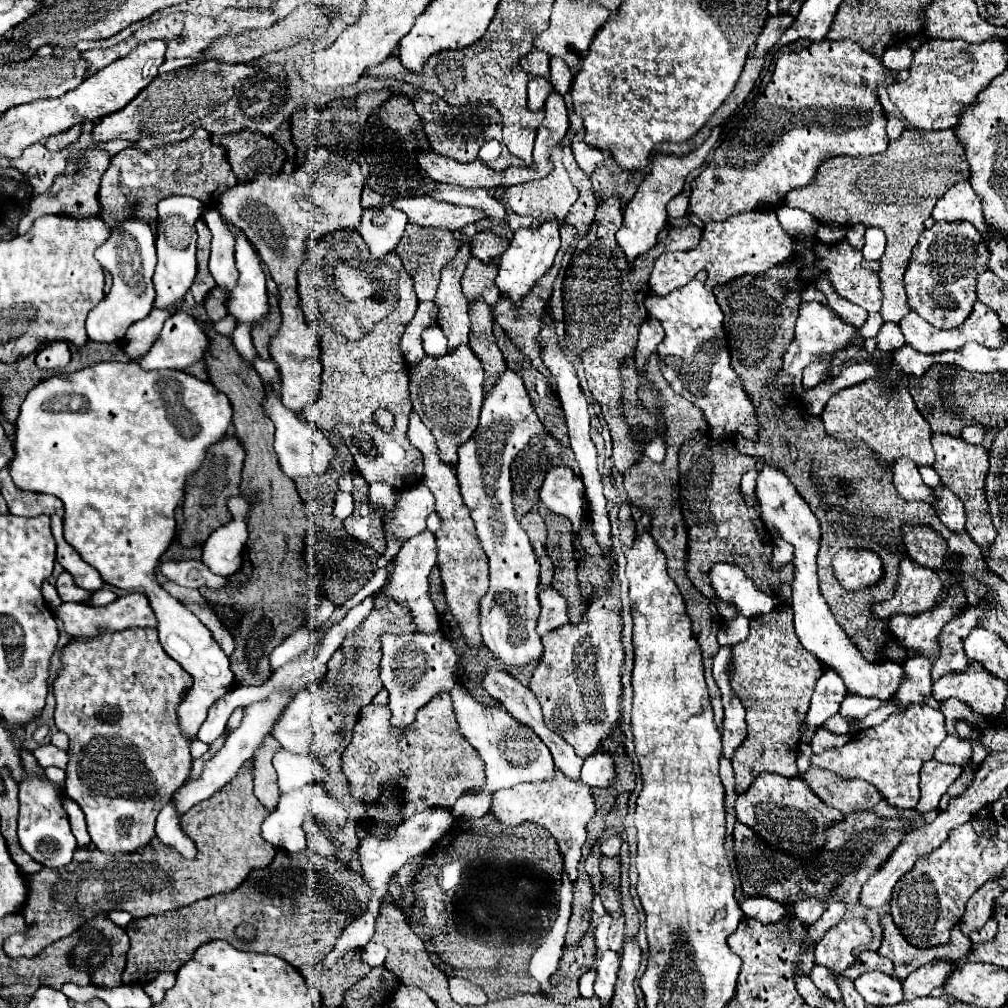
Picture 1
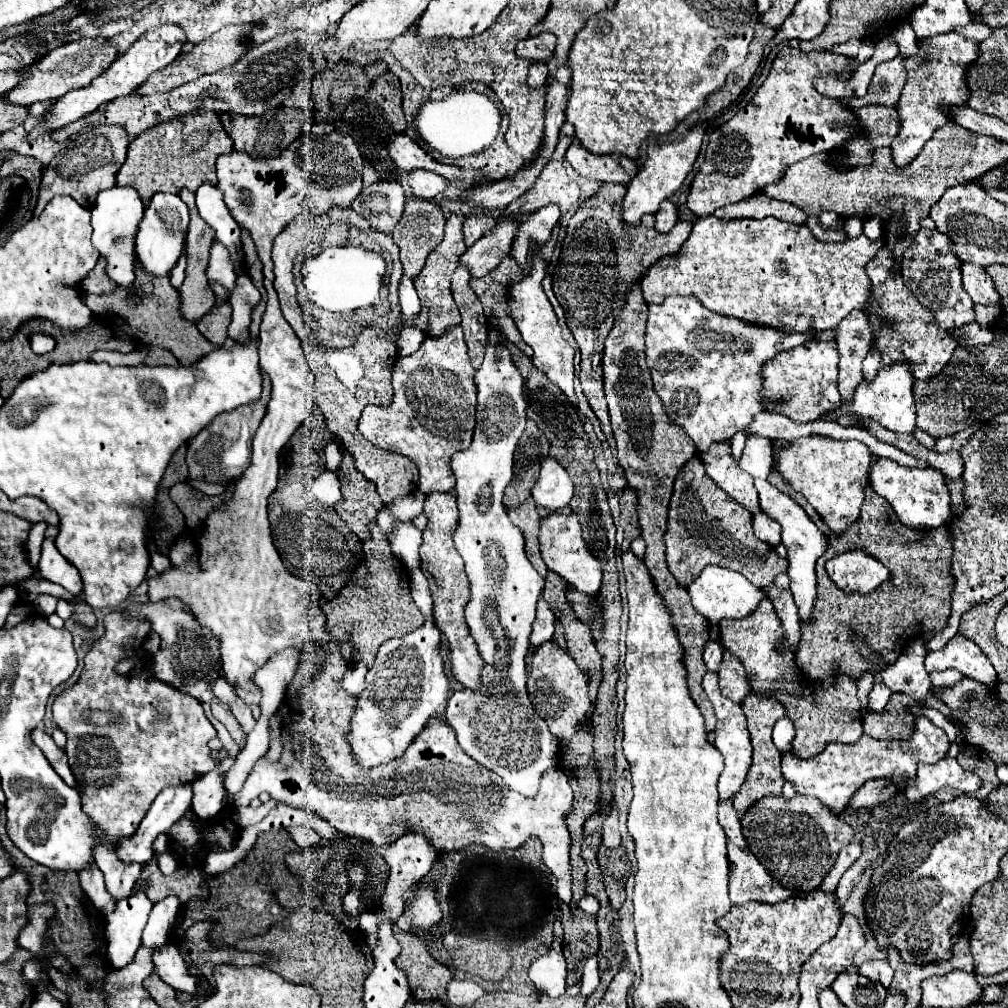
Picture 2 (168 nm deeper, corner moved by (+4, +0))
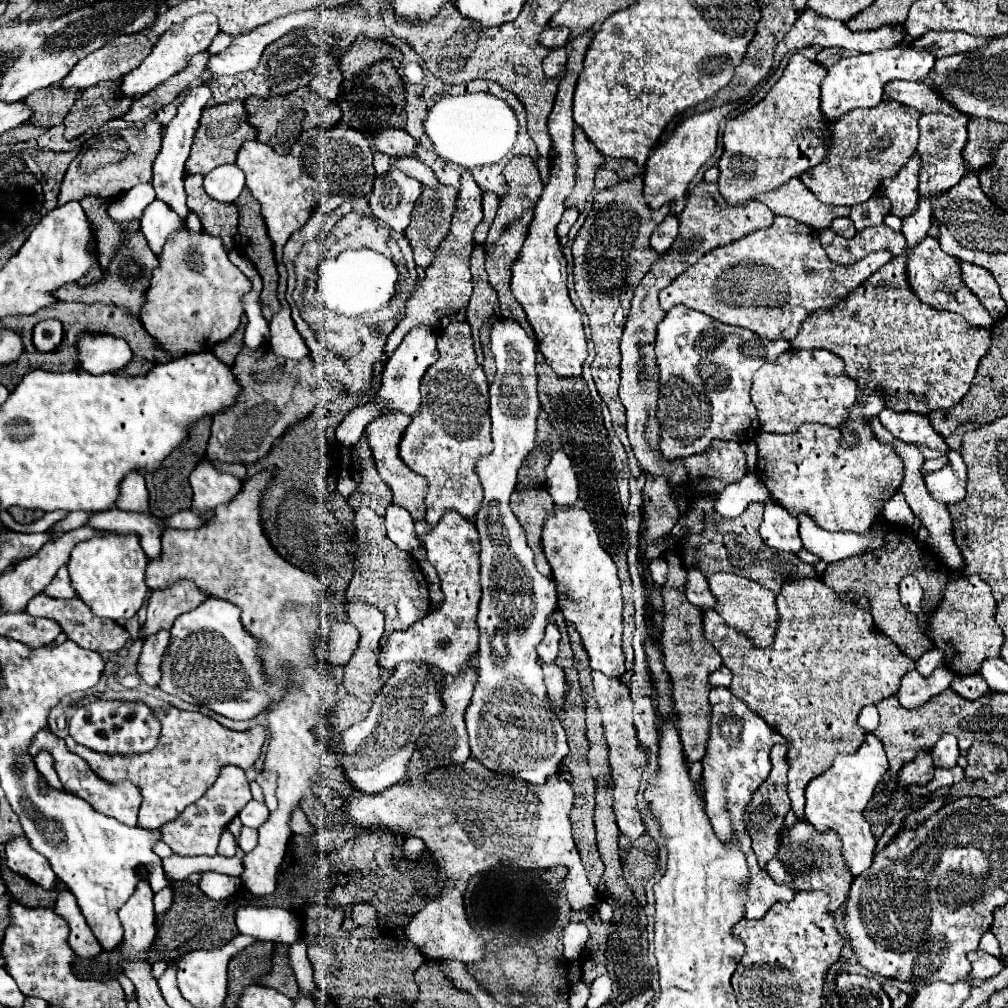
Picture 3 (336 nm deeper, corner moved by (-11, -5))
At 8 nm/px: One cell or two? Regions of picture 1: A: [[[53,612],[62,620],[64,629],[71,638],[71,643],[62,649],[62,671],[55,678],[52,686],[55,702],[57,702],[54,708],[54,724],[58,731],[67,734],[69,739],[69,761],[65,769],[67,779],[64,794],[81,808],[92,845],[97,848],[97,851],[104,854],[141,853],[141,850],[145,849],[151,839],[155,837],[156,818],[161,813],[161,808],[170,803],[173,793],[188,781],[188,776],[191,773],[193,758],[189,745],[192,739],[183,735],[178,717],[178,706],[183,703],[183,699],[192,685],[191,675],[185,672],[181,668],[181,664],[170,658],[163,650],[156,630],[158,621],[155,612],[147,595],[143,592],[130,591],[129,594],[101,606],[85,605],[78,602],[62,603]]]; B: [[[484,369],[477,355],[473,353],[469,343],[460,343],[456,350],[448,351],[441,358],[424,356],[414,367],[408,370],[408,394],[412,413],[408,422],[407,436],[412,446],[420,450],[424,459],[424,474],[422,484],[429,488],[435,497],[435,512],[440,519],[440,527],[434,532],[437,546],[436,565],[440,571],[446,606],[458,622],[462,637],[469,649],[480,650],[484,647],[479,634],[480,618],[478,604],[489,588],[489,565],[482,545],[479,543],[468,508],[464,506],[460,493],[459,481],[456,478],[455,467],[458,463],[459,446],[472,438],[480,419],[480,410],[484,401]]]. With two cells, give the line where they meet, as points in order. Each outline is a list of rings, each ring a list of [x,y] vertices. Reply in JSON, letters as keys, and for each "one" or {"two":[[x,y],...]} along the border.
{"A":{"two":[[155,629],[139,626],[118,630],[106,628],[91,636],[71,639]]},"B":{"two":[[412,413],[414,412],[417,415],[432,434],[437,456],[452,468]]}}

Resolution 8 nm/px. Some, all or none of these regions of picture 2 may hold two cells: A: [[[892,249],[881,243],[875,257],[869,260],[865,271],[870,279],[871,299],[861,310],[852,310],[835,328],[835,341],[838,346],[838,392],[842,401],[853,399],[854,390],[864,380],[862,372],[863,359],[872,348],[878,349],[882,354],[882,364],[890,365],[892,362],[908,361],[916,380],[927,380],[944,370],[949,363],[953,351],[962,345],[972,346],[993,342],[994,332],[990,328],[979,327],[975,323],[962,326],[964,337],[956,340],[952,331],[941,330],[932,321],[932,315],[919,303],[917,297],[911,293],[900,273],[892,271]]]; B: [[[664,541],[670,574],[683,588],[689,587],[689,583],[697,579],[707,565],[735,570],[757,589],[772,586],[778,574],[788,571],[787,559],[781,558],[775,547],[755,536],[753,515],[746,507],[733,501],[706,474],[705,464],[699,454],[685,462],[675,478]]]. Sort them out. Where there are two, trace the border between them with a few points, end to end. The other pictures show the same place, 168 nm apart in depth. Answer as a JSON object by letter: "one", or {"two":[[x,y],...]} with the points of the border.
{"A":{"two":[[863,309],[862,311],[868,318],[873,347]]},"B":"one"}

